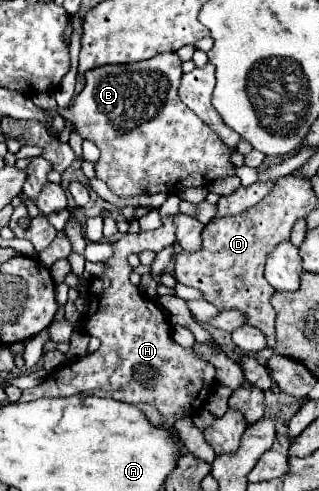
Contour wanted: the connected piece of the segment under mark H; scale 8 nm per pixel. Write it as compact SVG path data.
M169 196L167 198L167 202L163 204L163 206L159 206L157 210L159 210L159 216L161 216L161 222L163 222L163 226L161 228L157 228L157 230L151 230L151 232L141 232L141 234L125 234L125 236L121 236L117 242L115 242L115 254L105 262L107 264L107 272L103 274L103 276L99 276L99 278L95 278L93 282L91 282L91 288L89 288L89 292L93 294L91 296L91 300L88 302L88 310L87 316L85 316L85 322L83 322L83 326L85 326L85 330L87 330L87 334L91 334L91 336L97 336L99 340L101 340L101 348L95 352L95 354L87 355L85 359L76 359L72 361L67 361L65 364L62 364L55 372L51 372L48 376L35 388L31 388L31 390L23 390L23 396L21 396L21 400L19 402L31 402L31 400L35 400L35 398L45 398L45 396L73 396L73 394L95 394L95 396L105 396L105 398L115 398L115 400L121 400L121 402L129 402L129 404L139 404L139 402L145 402L145 404L153 404L153 408L157 410L157 412L143 412L149 420L151 420L151 424L153 426L157 426L157 428L165 428L167 432L171 432L171 436L175 436L177 440L179 440L179 444L181 444L181 450L185 448L183 446L183 440L179 438L179 432L177 432L177 428L175 428L175 422L179 420L179 418L187 418L187 416L191 416L195 410L199 410L203 404L205 404L205 400L209 398L209 392L211 392L211 388L215 388L215 368L207 362L207 360L201 360L201 356L197 356L197 352L193 350L193 348L183 348L183 346L179 346L175 340L173 340L173 336L171 336L171 324L169 324L169 320L167 320L167 316L159 310L159 306L155 306L151 300L145 300L143 298L143 294L139 292L139 288L135 288L135 286L131 286L131 282L129 282L129 274L131 274L131 266L129 266L129 262L127 262L127 256L129 254L139 254L139 252L143 252L143 250L153 250L153 252L161 252L165 246L171 246L173 242L175 242L175 228L173 228L173 216L177 216L177 212L179 212L179 196Z

